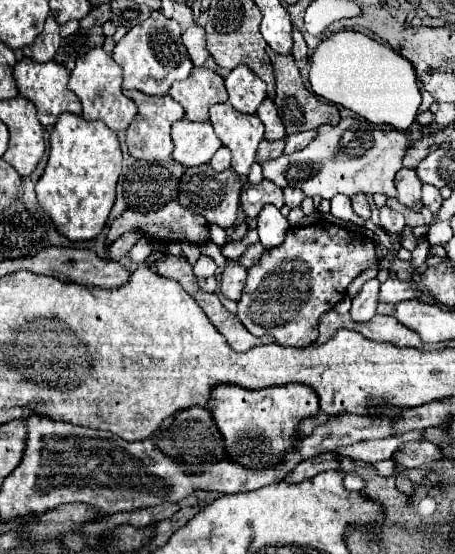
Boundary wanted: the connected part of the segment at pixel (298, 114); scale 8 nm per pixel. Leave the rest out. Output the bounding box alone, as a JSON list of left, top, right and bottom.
[268,51,340,135]

